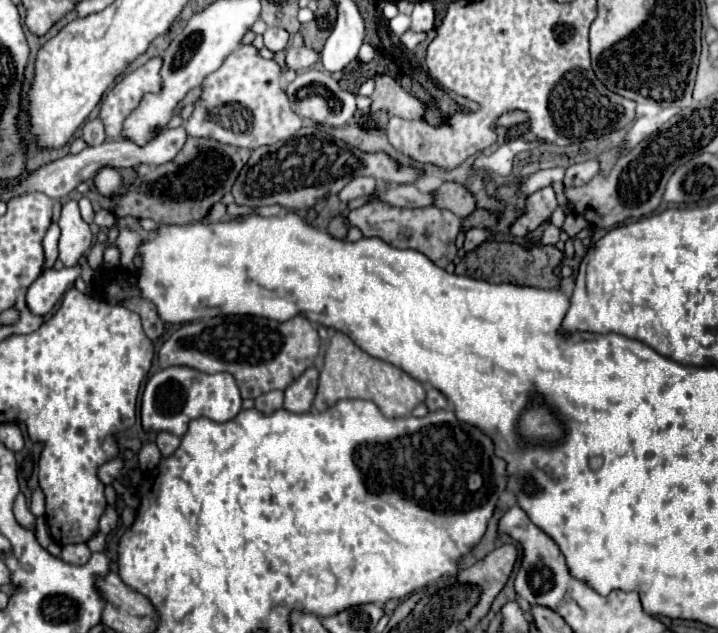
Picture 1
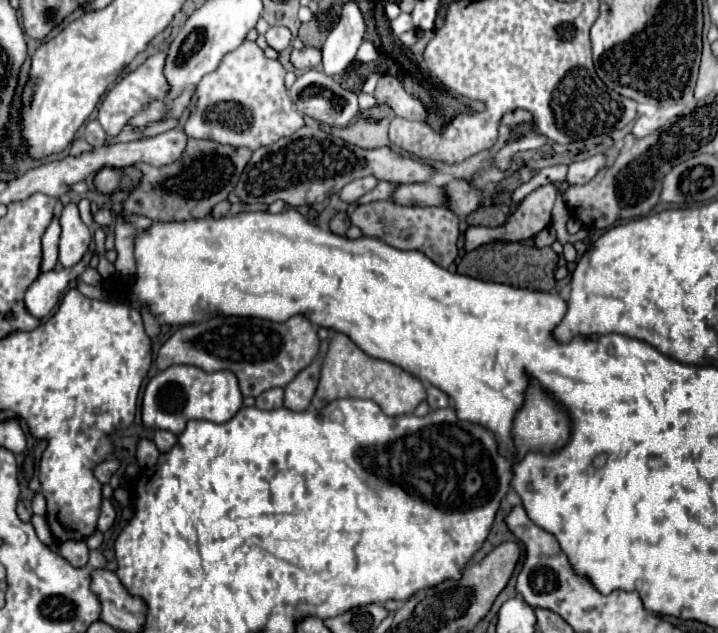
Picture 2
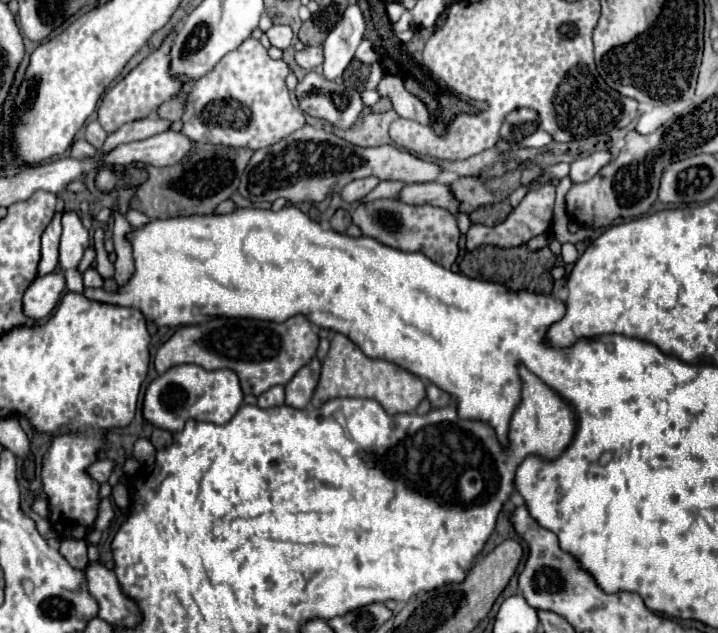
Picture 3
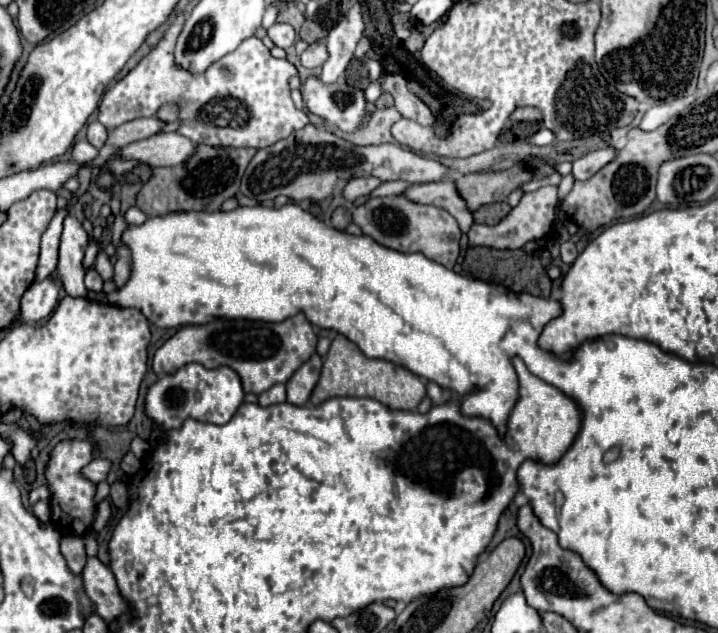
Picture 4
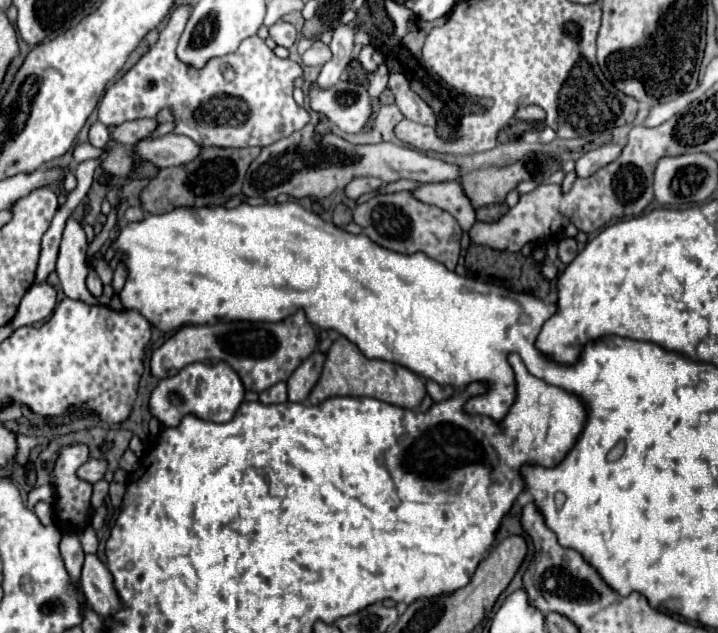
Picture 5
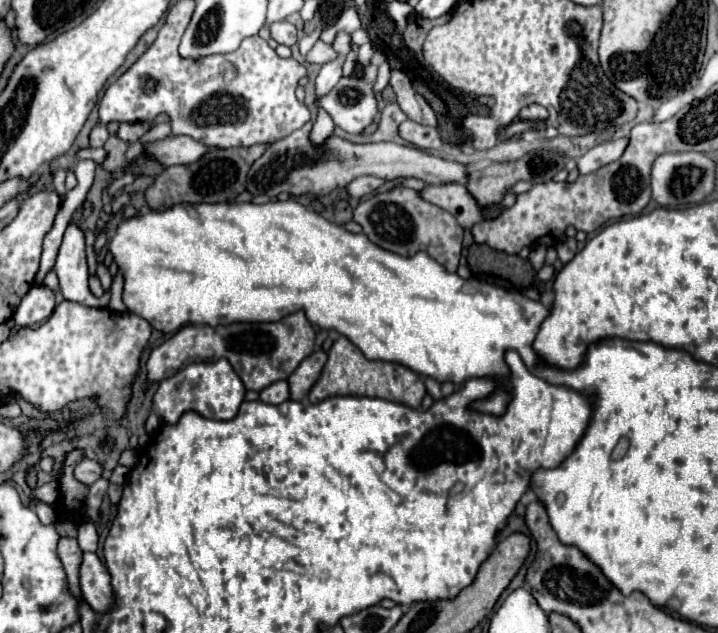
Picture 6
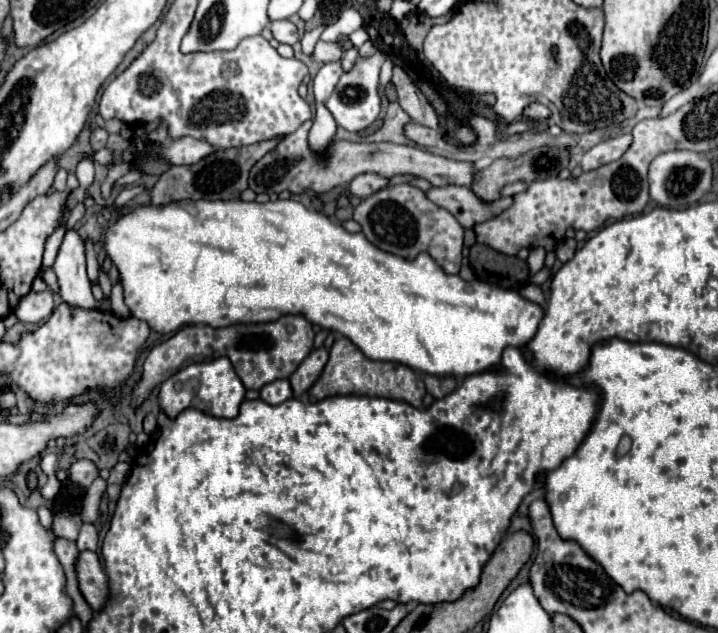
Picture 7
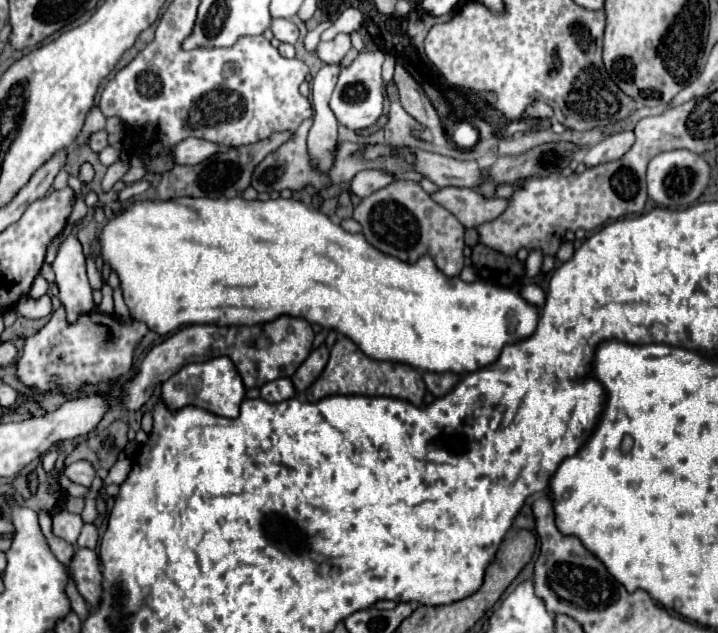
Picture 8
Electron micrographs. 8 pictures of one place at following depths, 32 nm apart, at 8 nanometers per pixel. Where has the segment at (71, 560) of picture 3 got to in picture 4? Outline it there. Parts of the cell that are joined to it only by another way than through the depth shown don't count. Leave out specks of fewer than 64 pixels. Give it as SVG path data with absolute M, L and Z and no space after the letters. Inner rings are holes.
M62 542L60 544L60 552L66 558L70 570L80 574L84 564L86 564L86 550L84 550L82 542Z

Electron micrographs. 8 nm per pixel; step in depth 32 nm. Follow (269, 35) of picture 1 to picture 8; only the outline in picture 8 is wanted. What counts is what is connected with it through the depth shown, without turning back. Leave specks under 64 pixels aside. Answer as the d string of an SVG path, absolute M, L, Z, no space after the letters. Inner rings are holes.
M278 18L278 20L272 20L272 32L274 32L274 38L278 38L280 42L288 42L288 44L294 44L298 40L298 28L292 20L288 18Z

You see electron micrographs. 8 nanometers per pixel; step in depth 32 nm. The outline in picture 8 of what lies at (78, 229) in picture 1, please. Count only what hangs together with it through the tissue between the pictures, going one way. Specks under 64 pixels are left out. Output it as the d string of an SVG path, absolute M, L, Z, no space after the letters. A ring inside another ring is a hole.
M68 234L66 240L60 244L52 268L56 272L56 284L60 288L58 296L66 306L68 320L74 322L78 314L90 312L96 306L86 276L86 258L82 252L82 244L74 234Z

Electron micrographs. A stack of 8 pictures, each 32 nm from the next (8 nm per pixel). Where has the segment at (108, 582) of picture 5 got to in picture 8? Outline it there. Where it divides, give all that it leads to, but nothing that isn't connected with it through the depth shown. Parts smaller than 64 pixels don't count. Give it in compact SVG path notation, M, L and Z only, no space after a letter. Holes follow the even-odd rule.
M88 548L76 550L76 556L72 558L72 564L70 564L70 572L84 600L92 604L92 608L98 608L100 596L102 596L102 570L100 570L96 552Z

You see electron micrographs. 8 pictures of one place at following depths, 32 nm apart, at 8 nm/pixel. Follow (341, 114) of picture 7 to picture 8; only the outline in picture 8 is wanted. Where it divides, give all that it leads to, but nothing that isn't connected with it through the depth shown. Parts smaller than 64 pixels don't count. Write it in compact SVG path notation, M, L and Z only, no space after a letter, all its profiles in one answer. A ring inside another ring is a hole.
M361 30L350 35L352 46L360 54L352 62L352 66L342 68L342 74L340 74L338 84L336 84L332 98L330 98L330 110L334 112L338 124L342 124L350 130L362 130L362 128L372 126L380 118L382 106L384 106L384 82L380 78L384 54L382 52L366 52L364 50L364 35Z

